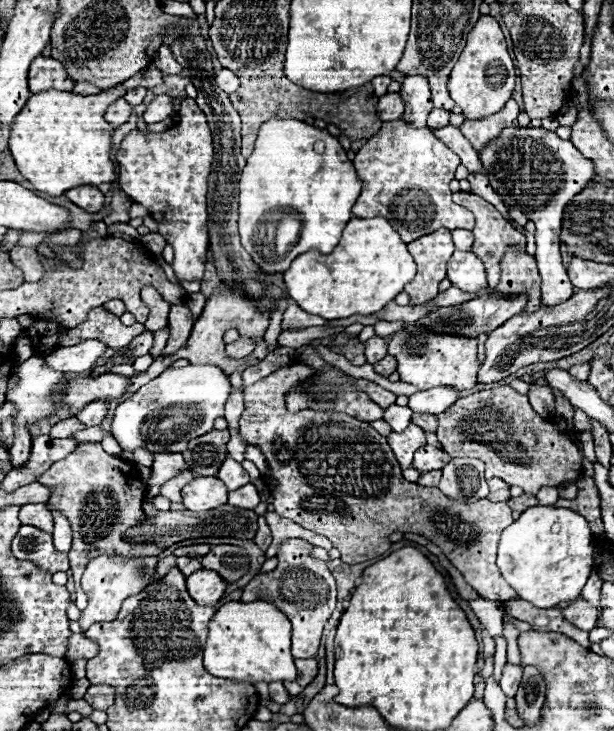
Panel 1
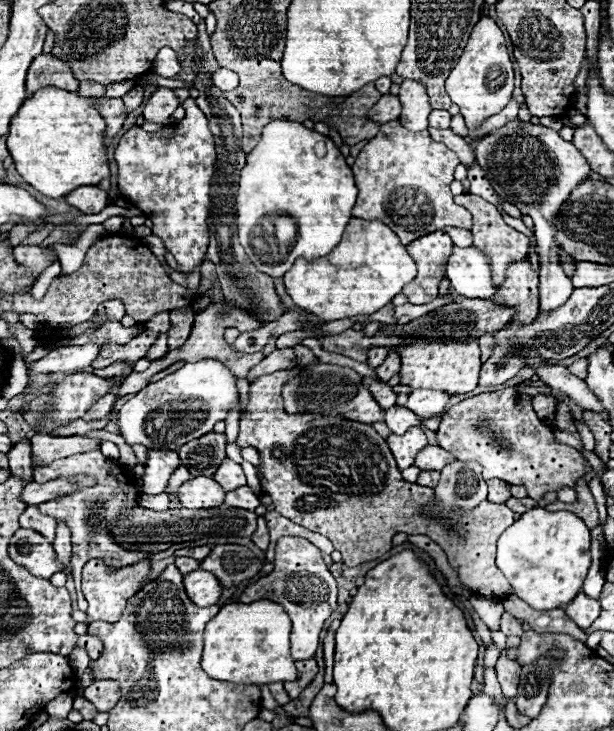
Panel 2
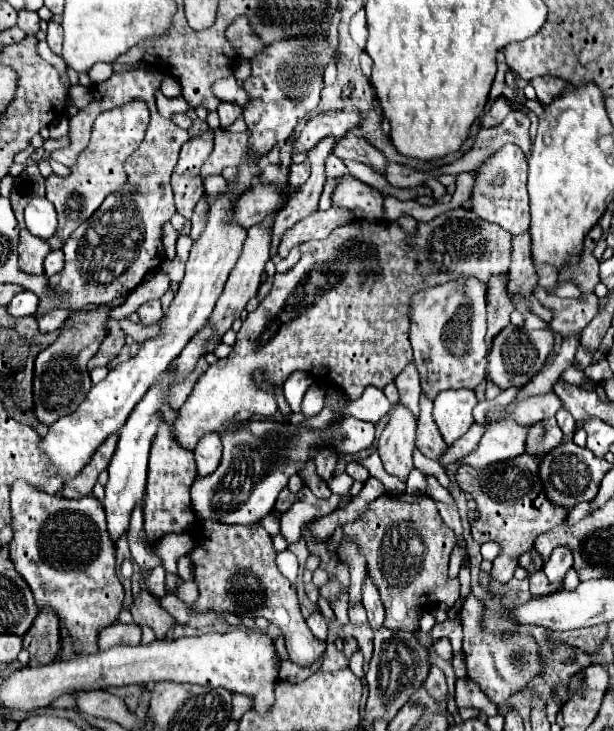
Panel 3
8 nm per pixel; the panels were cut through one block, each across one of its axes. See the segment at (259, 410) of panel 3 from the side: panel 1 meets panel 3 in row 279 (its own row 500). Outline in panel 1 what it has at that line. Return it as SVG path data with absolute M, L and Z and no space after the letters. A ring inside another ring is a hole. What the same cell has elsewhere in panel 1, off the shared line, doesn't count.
M292 360L288 366L282 366L280 370L272 372L270 376L262 378L260 382L244 390L246 410L240 416L240 432L248 444L260 446L260 450L264 452L270 464L274 482L268 484L268 488L274 496L274 502L272 502L274 512L282 518L288 518L300 524L306 530L312 530L316 534L330 538L334 548L342 552L342 562L346 564L366 562L384 554L390 548L388 534L394 530L420 534L444 552L448 562L456 570L460 570L466 582L482 598L490 602L508 602L518 598L516 590L512 590L504 582L496 566L500 534L506 526L514 522L510 506L506 502L490 502L488 498L480 498L468 504L468 502L460 502L444 496L438 488L422 488L418 484L406 482L402 478L402 468L396 462L392 448L386 444L386 438L380 436L368 422L362 422L342 412L328 412L328 410L316 412L312 408L306 408L296 414L288 412L286 396L294 392L298 386L302 386L306 380L310 380L314 374L316 370L312 366L306 366L300 360Z

